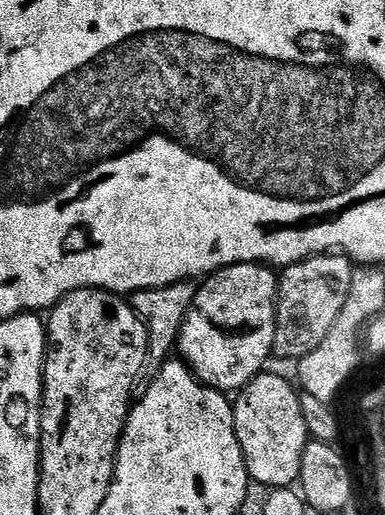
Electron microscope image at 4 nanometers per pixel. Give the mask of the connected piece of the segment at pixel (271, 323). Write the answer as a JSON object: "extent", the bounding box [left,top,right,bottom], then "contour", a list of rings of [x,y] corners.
{"extent":[176,264,279,394],"contour":[[[229,264],[201,281],[202,288],[200,284],[194,293],[194,305],[182,324],[176,348],[179,353],[182,351],[181,359],[203,384],[223,394],[234,394],[267,367],[266,359],[271,359],[274,351],[278,325],[279,279],[279,273],[265,264]]]}

